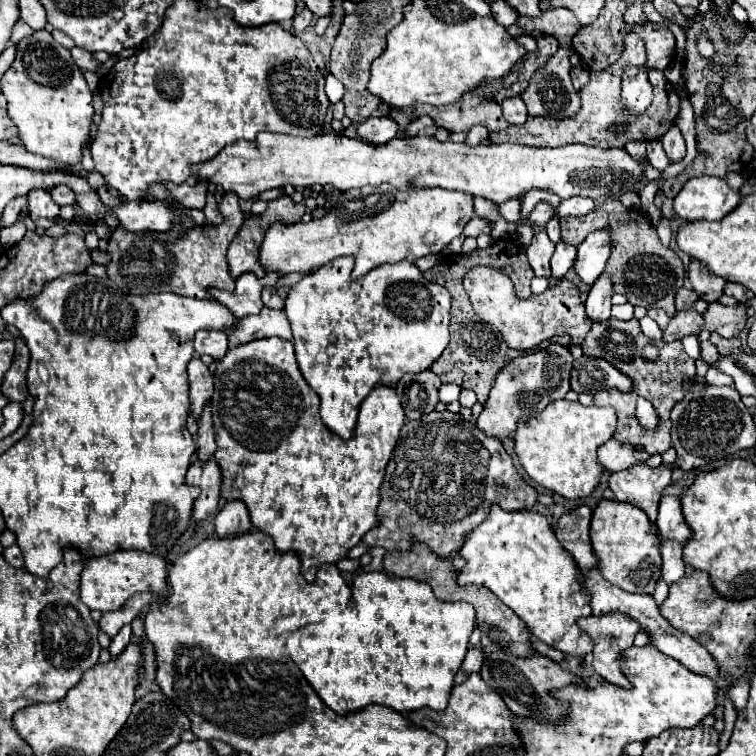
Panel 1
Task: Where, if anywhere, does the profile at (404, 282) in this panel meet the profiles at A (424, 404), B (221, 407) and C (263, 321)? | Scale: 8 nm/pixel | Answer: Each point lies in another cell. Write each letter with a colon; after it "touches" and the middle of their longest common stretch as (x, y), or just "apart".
A: touches (411, 373)
B: touches (318, 398)
C: touches (289, 323)

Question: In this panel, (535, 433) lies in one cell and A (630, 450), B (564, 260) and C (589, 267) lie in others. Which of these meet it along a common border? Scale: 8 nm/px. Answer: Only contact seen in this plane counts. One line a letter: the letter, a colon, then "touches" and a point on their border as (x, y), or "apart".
A: touches (597, 456)
B: apart
C: apart

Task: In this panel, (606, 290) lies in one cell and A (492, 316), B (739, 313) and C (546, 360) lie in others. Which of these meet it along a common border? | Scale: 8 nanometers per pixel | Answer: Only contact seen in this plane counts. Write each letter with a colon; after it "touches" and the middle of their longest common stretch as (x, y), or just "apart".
A: touches (586, 313)
B: apart
C: apart

